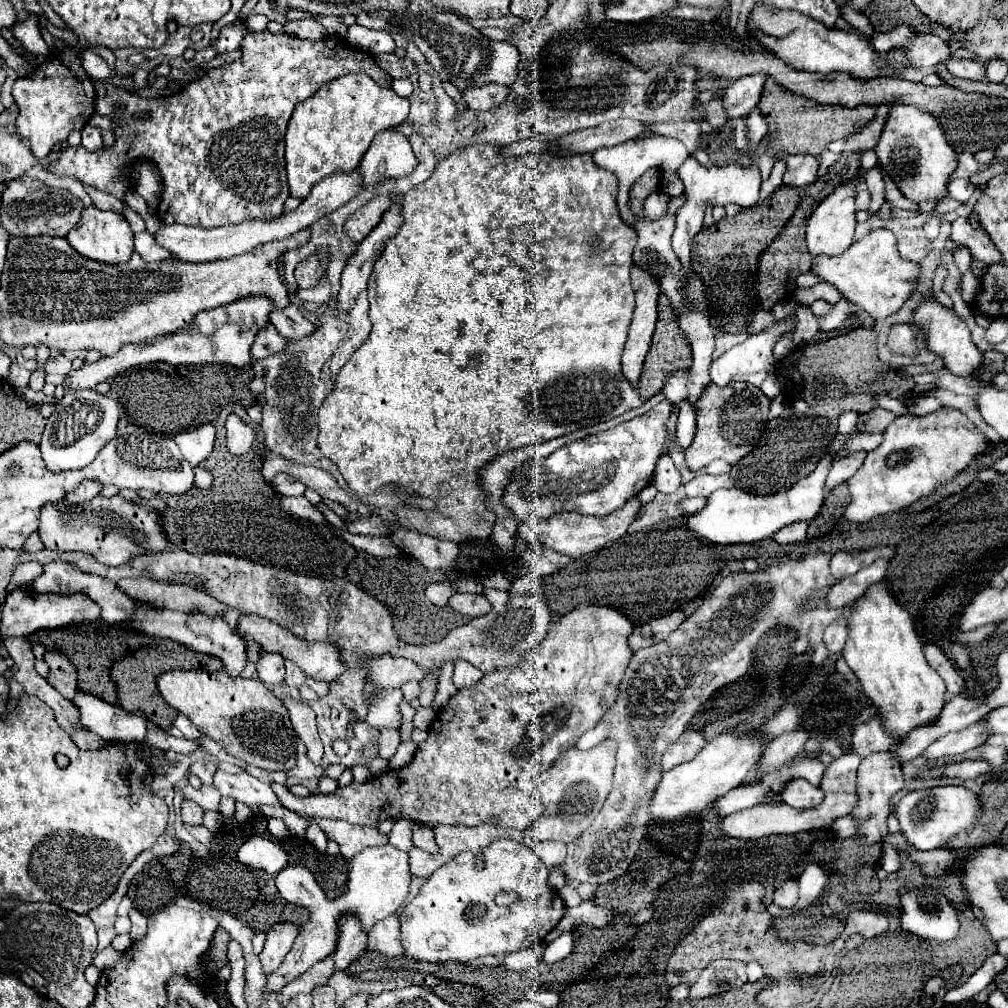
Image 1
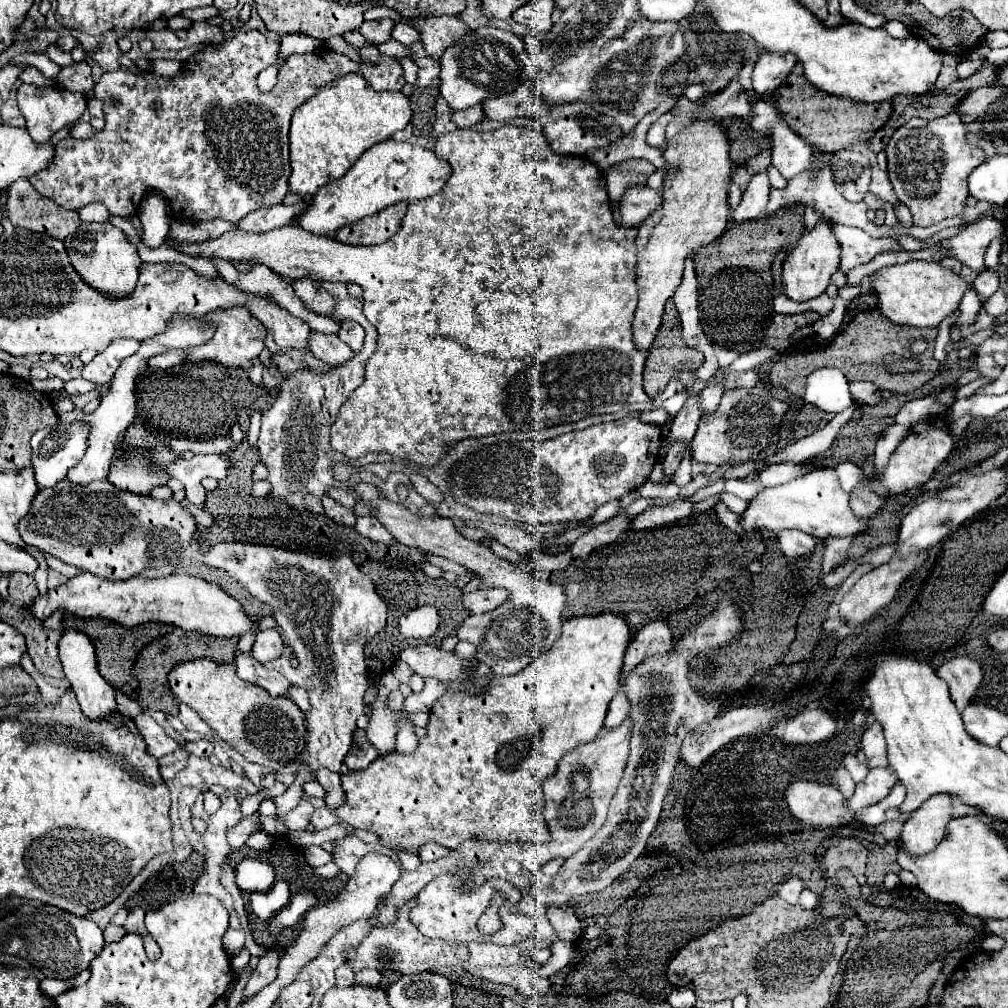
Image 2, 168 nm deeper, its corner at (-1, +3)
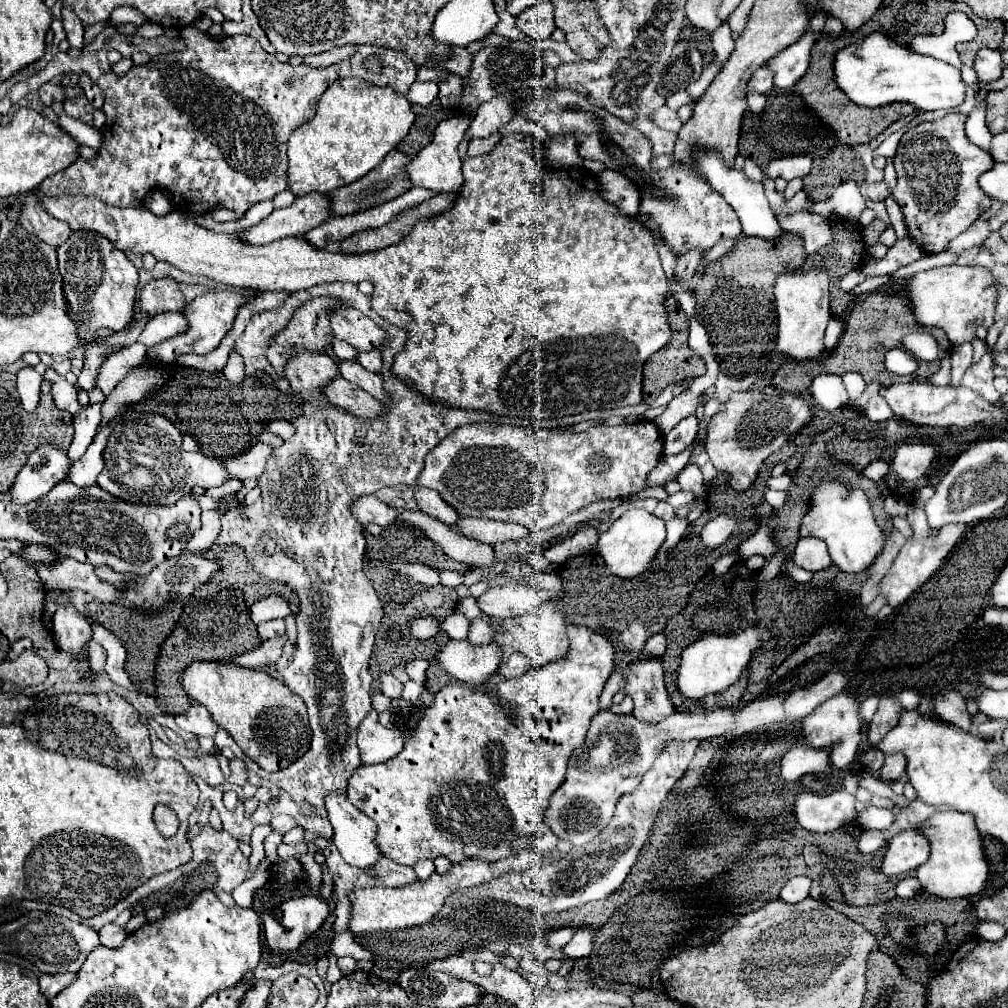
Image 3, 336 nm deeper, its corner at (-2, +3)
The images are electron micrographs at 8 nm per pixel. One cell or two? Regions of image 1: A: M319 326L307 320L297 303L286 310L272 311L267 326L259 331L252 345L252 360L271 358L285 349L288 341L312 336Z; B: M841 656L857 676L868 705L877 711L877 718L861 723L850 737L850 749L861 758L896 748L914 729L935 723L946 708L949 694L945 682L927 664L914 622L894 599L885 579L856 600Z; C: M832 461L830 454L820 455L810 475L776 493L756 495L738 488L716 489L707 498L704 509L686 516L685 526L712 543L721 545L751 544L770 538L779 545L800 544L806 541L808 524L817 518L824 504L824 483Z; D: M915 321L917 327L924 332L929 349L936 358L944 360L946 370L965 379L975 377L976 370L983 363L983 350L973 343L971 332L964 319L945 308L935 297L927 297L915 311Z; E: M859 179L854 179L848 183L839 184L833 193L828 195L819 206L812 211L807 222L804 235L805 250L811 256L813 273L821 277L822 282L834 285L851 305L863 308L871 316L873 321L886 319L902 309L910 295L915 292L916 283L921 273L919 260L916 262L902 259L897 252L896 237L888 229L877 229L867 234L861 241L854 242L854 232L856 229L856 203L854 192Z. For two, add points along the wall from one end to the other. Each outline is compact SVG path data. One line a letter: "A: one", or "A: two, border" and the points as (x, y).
A: two, border (269, 321), (278, 332), (288, 340)
B: two, border (875, 718), (878, 720), (881, 728), (898, 741)
C: two, border (807, 524), (804, 521), (791, 522), (782, 526), (772, 537)
D: one
E: two, border (853, 241), (848, 249), (841, 254), (837, 254), (834, 257), (818, 256), (813, 259)

